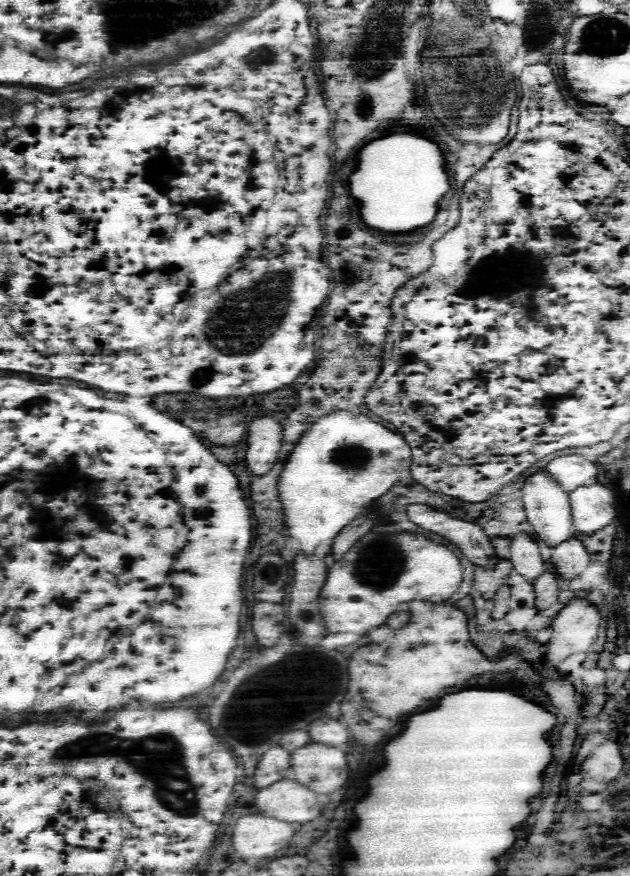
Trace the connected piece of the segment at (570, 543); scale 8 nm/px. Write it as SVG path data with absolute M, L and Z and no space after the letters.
M578 536L568 538L552 548L552 564L556 564L556 574L562 580L572 582L590 566L590 554Z

